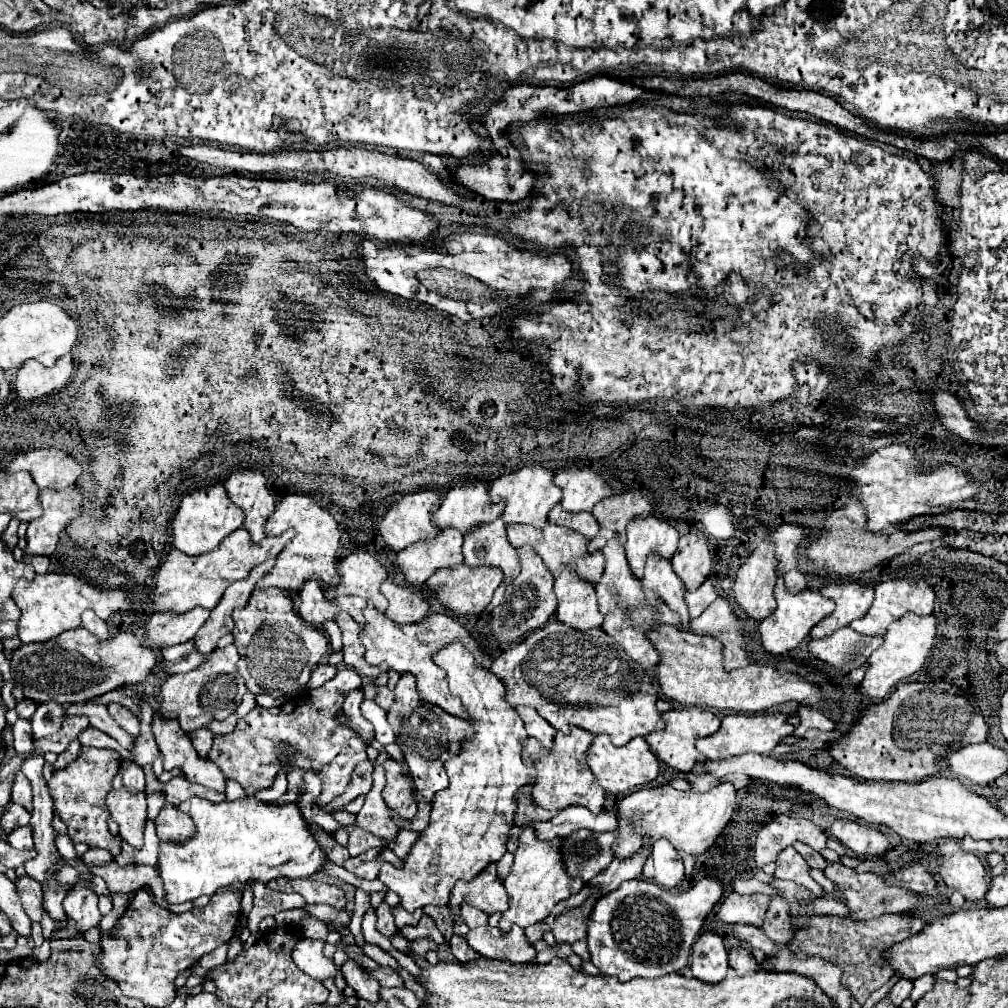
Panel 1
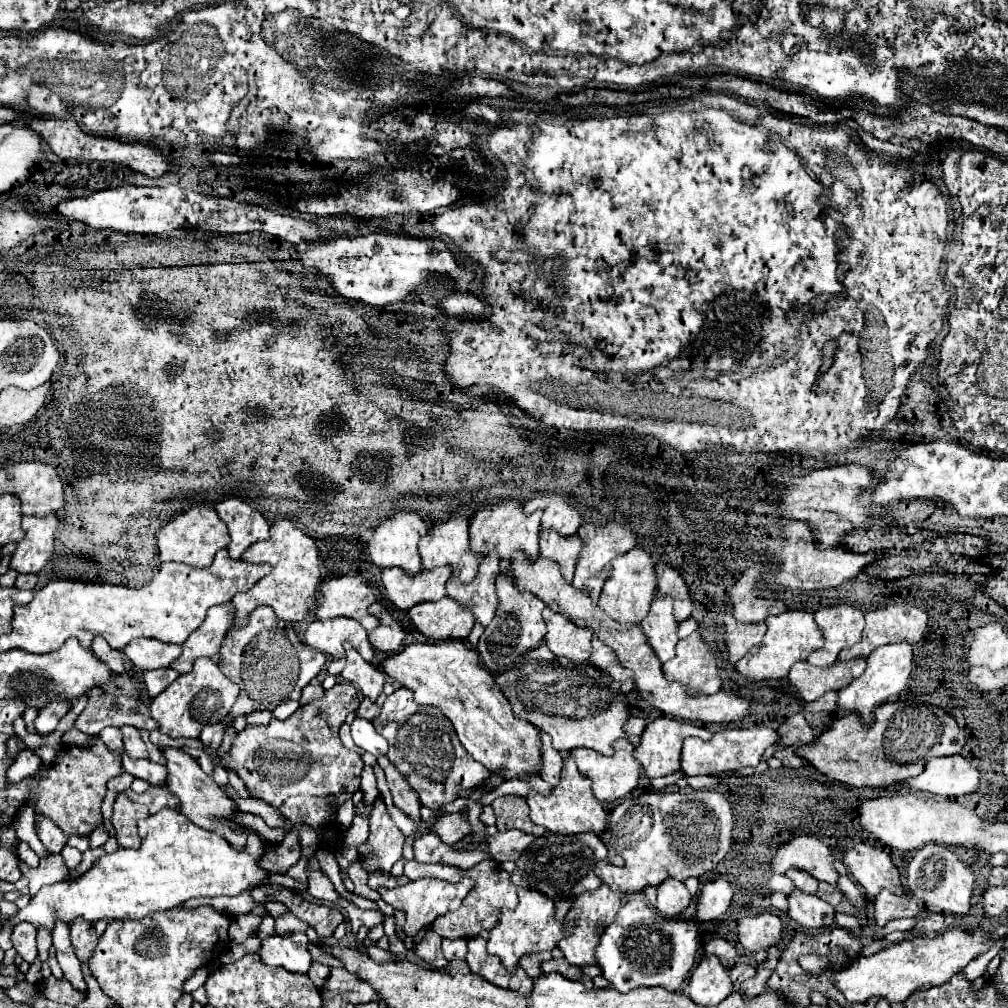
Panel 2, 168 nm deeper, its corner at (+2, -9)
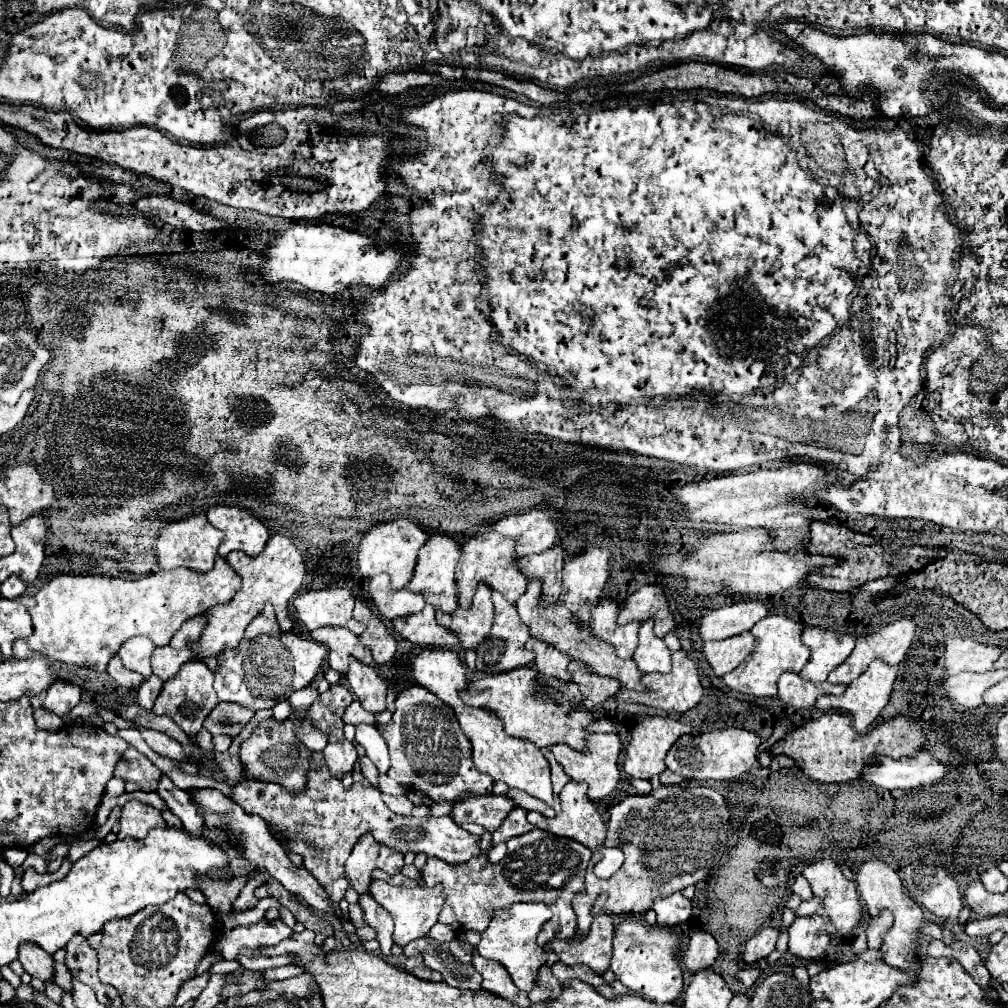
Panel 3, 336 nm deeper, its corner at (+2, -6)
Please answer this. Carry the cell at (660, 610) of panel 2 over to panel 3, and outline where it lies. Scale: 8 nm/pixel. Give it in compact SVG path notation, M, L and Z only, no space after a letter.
M646 620L638 632L638 648L634 652L634 660L638 668L648 672L668 672L672 668L670 648L664 644L664 638L654 634L654 620Z

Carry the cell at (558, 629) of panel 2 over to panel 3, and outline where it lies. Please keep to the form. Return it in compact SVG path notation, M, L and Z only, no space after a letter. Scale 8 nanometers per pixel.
M534 640L532 648L536 652L536 668L544 676L556 676L560 680L572 678L572 658L568 654L542 640Z

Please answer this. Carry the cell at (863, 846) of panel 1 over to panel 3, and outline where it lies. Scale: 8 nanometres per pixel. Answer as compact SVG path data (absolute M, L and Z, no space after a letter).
M868 860L864 862L858 870L856 870L856 876L854 880L858 882L858 890L860 890L860 896L866 900L868 904L868 912L870 916L878 916L878 912L882 908L888 908L894 912L894 926L888 930L886 938L884 938L884 944L880 948L882 952L882 958L894 966L894 968L902 968L902 970L908 970L910 968L910 960L918 956L918 930L926 924L924 922L924 912L922 908L904 892L904 886L902 886L902 880L898 878L898 874L882 860Z

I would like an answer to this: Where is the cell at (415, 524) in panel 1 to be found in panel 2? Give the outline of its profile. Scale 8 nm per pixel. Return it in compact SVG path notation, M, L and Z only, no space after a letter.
M400 511L398 515L394 515L392 519L384 521L380 527L376 527L376 531L372 533L370 541L368 541L368 555L370 561L380 567L398 567L402 569L406 575L416 575L420 571L420 555L418 555L418 541L428 533L428 525L424 523L424 519L418 513L412 511Z

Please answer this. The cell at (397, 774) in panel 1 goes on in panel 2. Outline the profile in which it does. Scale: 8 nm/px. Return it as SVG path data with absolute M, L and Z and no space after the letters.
M384 801L374 803L374 811L370 815L370 837L366 843L372 847L372 853L358 853L358 861L362 863L366 873L390 873L392 865L402 859L404 835L394 825Z

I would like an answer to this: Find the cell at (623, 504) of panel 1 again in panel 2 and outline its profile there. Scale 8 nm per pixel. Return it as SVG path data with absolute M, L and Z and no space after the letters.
M608 523L608 525L600 525L600 527L582 527L578 529L580 539L584 541L584 547L580 551L580 559L576 563L576 571L574 571L574 581L572 587L580 589L580 591L588 591L590 597L594 599L594 603L598 601L598 595L602 591L604 579L606 579L606 571L610 569L610 561L616 555L622 555L626 551L630 551L636 545L636 537L632 535L628 525L618 525L618 523Z

